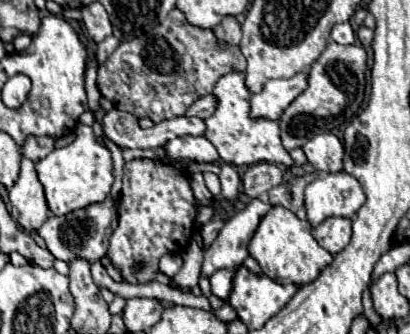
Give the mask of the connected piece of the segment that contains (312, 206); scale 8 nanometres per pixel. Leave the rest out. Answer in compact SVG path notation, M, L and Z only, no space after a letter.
M347 171L317 177L305 189L307 219L315 227L327 217L353 217L365 203L361 183Z

